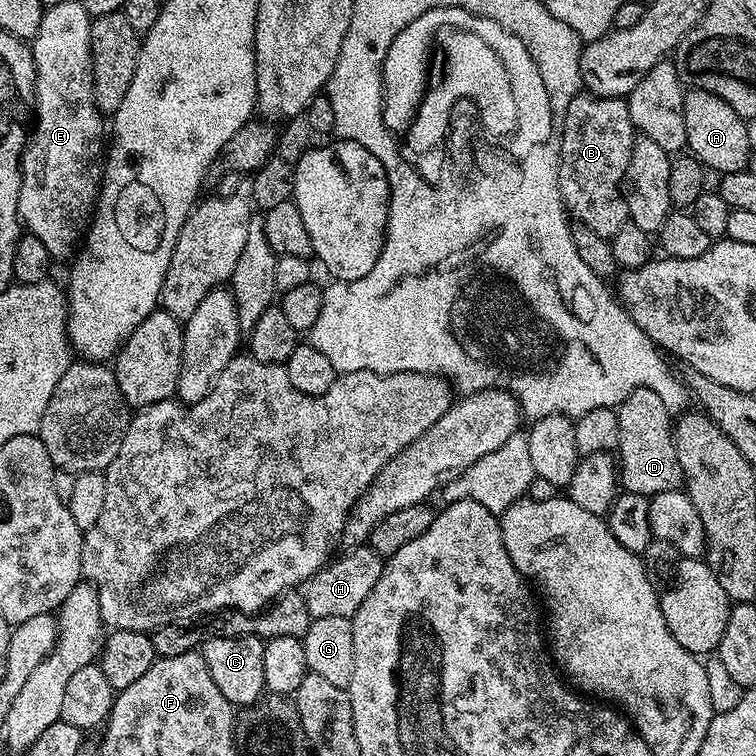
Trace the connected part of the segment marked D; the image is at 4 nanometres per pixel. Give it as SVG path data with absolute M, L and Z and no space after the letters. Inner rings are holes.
M639 388L630 393L618 406L618 480L623 491L646 497L666 494L666 490L681 490L684 486L682 466L678 466L678 450L672 437L674 416L654 390Z

